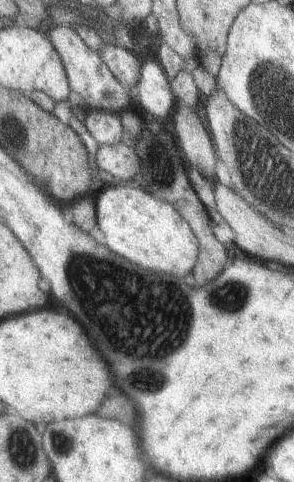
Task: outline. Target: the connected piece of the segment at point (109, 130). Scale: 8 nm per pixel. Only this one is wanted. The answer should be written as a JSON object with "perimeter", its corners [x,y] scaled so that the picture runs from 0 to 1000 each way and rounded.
{"perimeter":[[[289,230],[282,263],[303,272],[303,280],[330,293],[337,305],[357,301],[405,301],[412,297],[412,234],[371,234],[371,230]]]}

